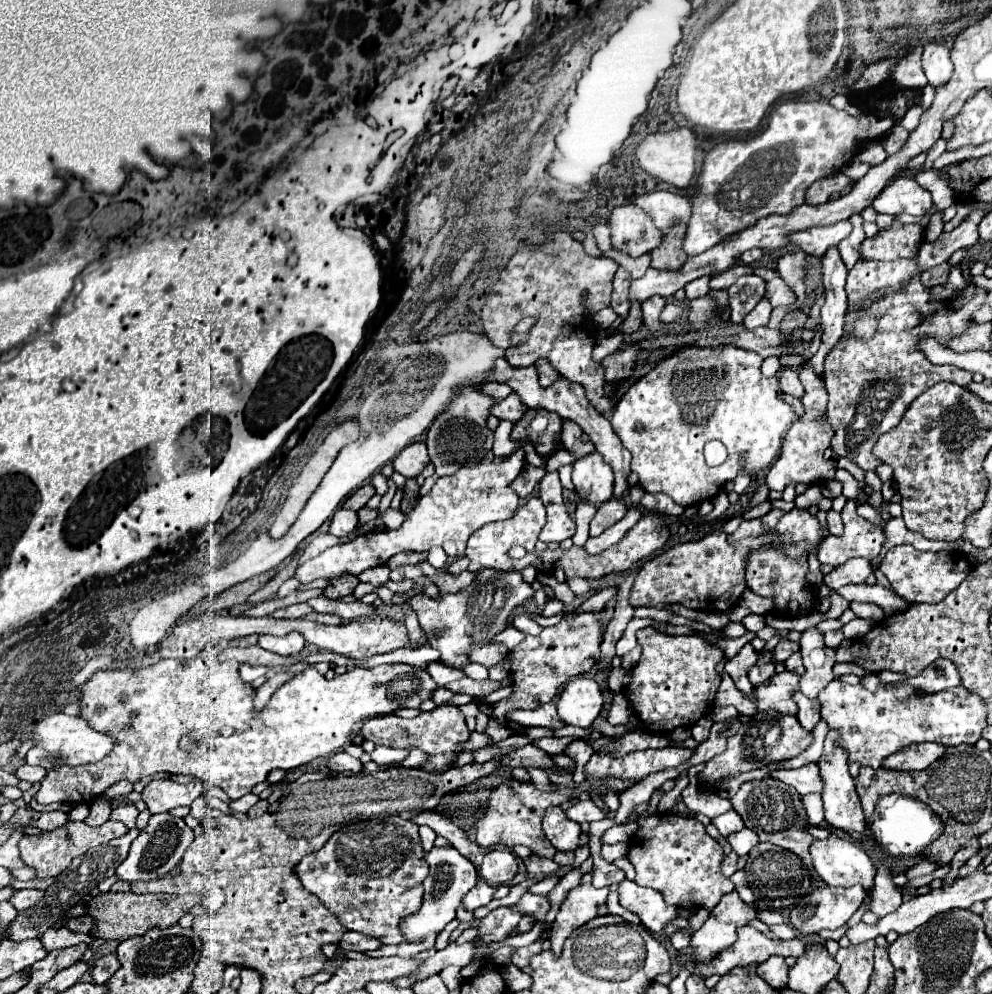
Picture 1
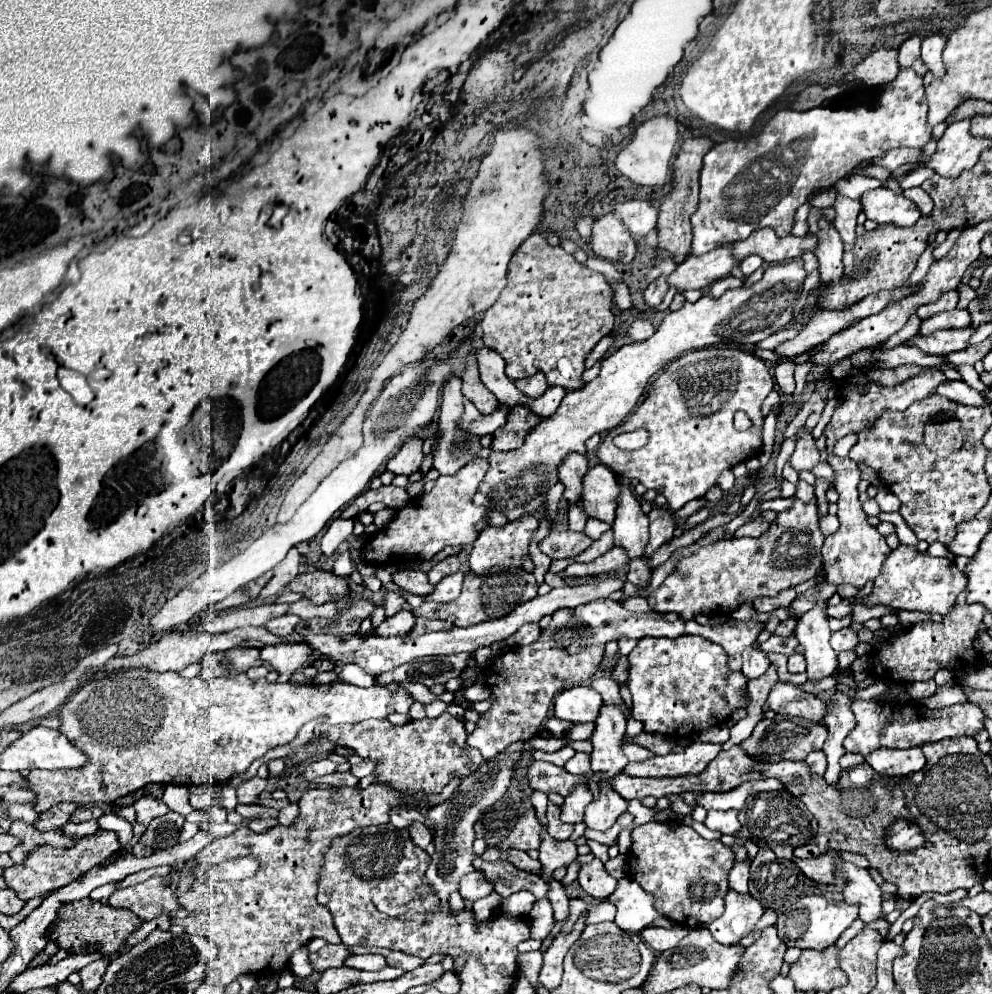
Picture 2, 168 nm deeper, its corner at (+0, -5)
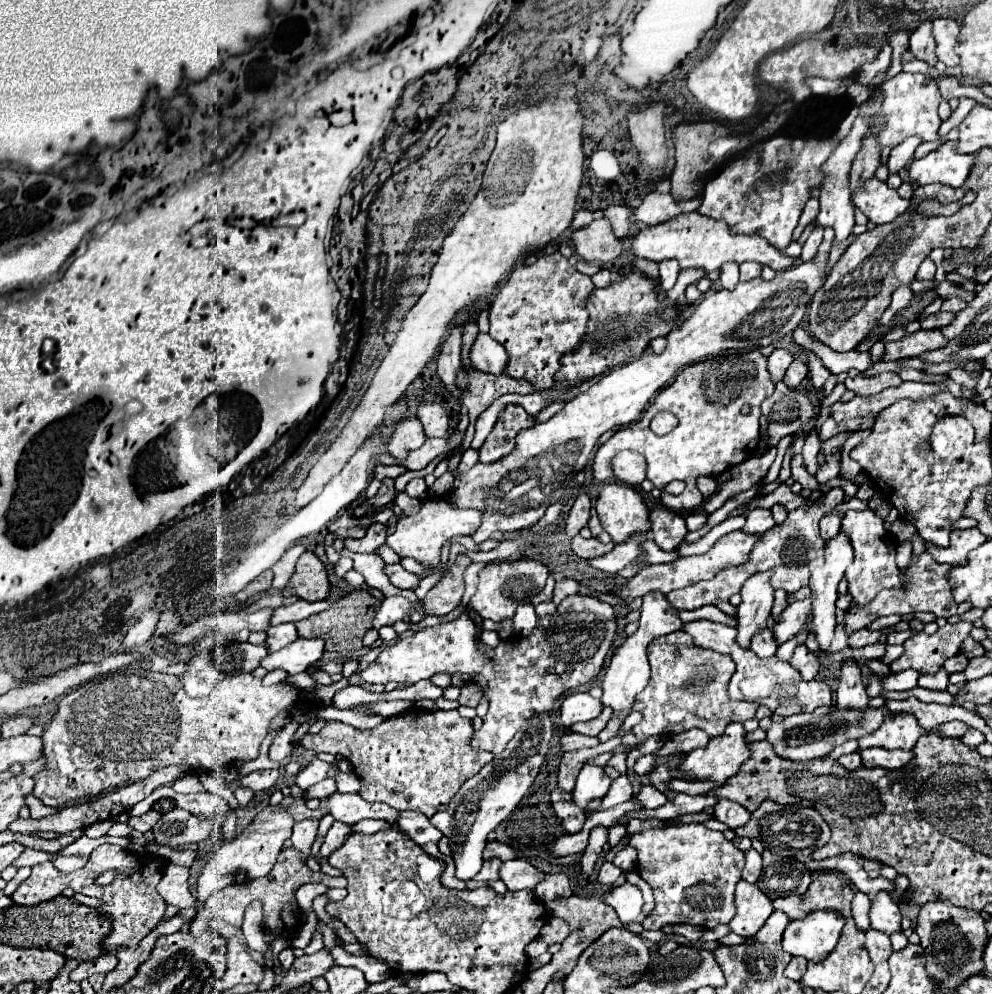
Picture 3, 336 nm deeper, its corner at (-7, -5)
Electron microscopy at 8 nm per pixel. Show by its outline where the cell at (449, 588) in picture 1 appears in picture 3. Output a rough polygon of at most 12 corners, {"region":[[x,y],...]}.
{"region":[[401,564],[385,566],[391,584],[401,590],[415,590],[421,582],[417,574]]}

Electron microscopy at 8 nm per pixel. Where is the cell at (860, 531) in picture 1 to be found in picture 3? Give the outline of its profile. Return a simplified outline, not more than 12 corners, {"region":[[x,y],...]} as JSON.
{"region":[[847,510],[849,594],[863,606],[901,584],[897,542],[873,510]]}

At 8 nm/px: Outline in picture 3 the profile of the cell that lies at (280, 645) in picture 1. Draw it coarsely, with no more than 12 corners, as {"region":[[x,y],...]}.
{"region":[[297,638],[261,660],[299,674],[323,656],[323,640]]}

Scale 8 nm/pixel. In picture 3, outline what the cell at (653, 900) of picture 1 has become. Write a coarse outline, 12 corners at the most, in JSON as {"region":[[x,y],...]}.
{"region":[[623,884],[605,894],[623,924],[643,914],[641,890]]}

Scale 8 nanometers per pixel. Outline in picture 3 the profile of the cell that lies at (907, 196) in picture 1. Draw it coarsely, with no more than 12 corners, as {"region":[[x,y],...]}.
{"region":[[871,178],[853,198],[875,224],[911,208],[885,182]]}

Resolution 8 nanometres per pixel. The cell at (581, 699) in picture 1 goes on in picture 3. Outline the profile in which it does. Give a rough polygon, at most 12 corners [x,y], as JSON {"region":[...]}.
{"region":[[575,692],[561,704],[565,726],[597,718],[601,702]]}

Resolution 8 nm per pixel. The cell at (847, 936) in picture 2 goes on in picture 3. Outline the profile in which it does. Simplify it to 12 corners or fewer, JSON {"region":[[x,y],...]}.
{"region":[[861,892],[853,898],[853,920],[857,928],[869,926],[869,898]]}

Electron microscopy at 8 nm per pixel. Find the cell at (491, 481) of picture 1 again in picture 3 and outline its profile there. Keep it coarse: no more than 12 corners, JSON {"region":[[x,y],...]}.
{"region":[[449,494],[423,500],[385,544],[437,566],[441,546],[471,536],[483,512],[457,510]]}

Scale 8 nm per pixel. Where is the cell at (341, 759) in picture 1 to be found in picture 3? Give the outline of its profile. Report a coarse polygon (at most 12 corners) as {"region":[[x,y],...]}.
{"region":[[317,758],[297,776],[297,786],[309,786],[327,778],[329,764]]}

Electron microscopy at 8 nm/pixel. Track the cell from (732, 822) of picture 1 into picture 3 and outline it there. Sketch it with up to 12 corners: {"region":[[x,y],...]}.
{"region":[[719,800],[715,818],[731,830],[749,820],[741,804]]}

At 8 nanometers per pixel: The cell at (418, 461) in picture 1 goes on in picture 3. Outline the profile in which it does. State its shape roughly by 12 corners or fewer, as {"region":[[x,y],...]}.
{"region":[[415,416],[395,426],[387,450],[405,460],[427,436]]}

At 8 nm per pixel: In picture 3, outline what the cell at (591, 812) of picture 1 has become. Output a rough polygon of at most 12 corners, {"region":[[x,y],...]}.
{"region":[[585,764],[577,776],[573,804],[587,810],[611,786],[603,768]]}

